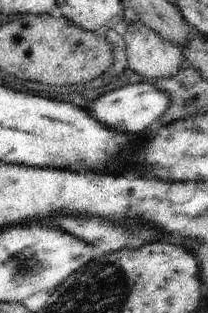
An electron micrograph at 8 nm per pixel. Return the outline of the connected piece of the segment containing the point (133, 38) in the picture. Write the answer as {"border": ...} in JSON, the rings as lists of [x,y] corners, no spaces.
{"border":[[[140,21],[128,25],[128,29],[123,29],[122,34],[128,43],[125,49],[128,71],[136,75],[133,77],[135,79],[171,78],[186,64],[182,47],[165,42]]]}

